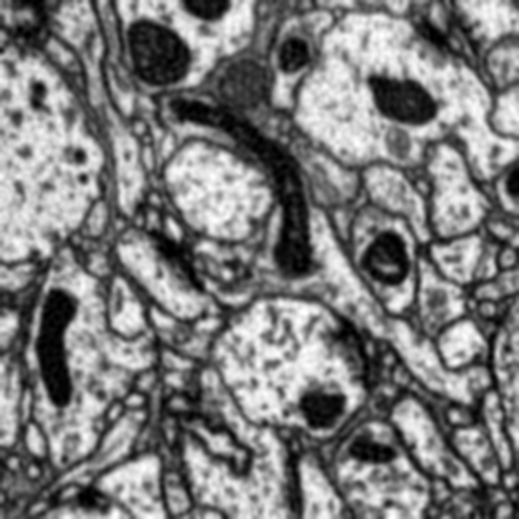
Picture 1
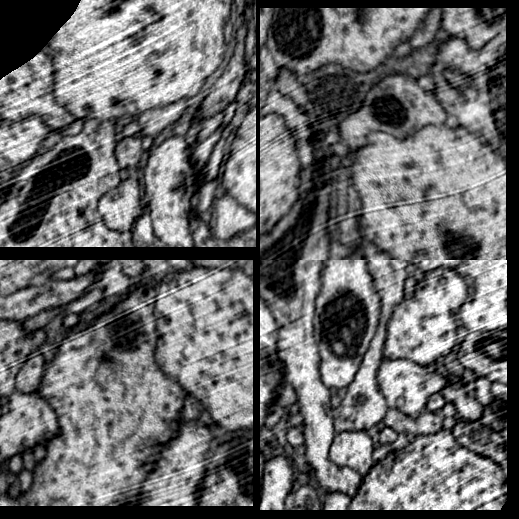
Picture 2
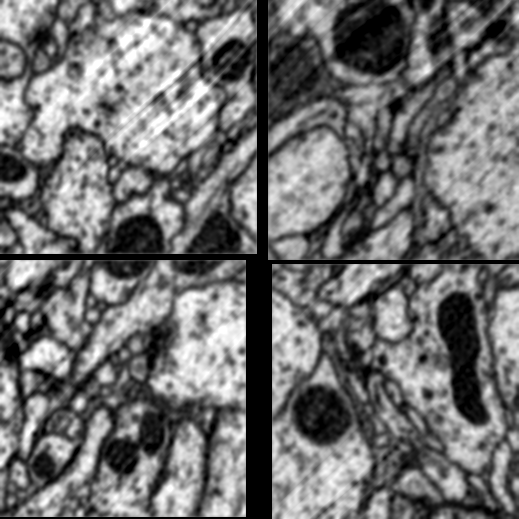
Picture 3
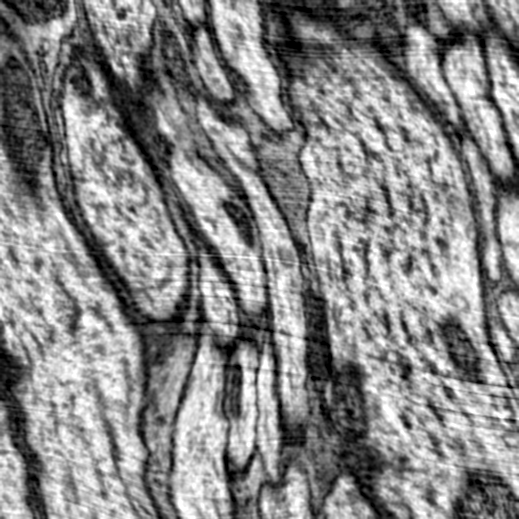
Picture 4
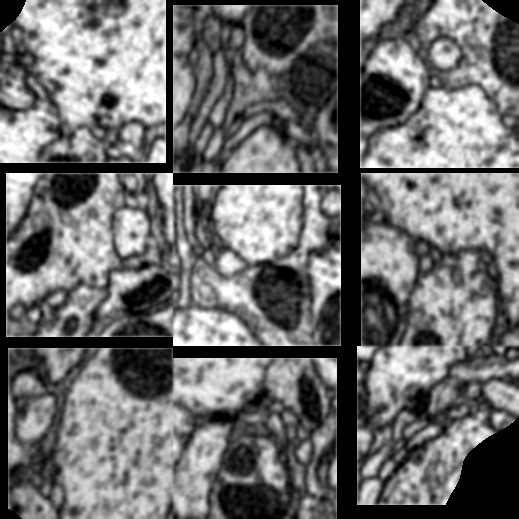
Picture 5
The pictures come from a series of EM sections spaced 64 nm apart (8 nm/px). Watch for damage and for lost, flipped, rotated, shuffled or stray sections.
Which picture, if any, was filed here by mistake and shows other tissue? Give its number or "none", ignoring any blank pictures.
4

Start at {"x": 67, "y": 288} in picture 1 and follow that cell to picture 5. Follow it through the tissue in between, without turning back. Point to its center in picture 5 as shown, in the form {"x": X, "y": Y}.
{"x": 70, "y": 231}

